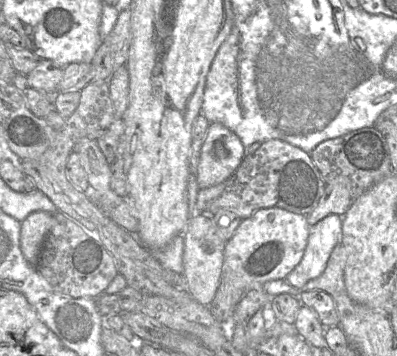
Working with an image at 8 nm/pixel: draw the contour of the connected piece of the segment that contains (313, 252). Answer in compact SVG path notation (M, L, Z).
M330 214L309 227L307 246L300 262L287 275L287 282L302 288L325 270L334 247L341 243L342 217Z

